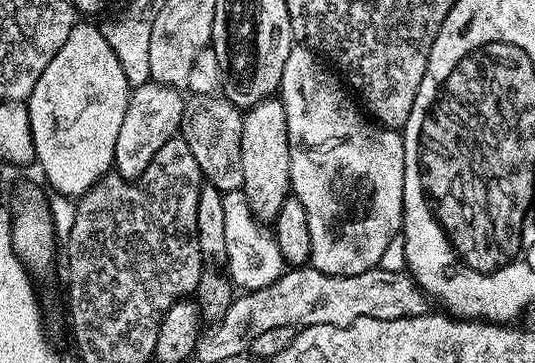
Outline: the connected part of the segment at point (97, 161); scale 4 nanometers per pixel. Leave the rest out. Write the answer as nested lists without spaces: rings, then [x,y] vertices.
[[[76,22],[65,45],[57,49],[53,61],[45,65],[40,75],[34,76],[32,83],[35,84],[31,87],[31,99],[26,100],[27,110],[31,116],[31,139],[35,142],[38,158],[51,159],[55,155],[56,161],[63,163],[63,171],[76,193],[87,191],[114,164],[114,149],[127,112],[129,98],[127,75],[123,72],[126,71],[124,63],[117,57],[112,40],[107,40],[91,23],[94,22]]]

